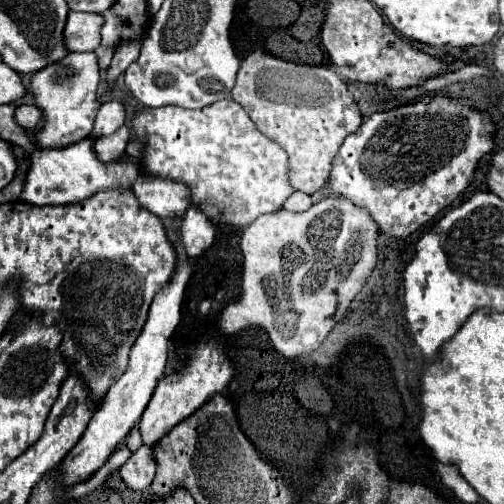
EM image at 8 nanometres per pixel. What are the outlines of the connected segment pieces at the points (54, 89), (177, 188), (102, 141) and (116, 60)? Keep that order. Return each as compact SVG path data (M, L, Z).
M93 52L67 54L63 60L57 60L55 64L43 68L41 72L31 74L31 84L27 90L33 98L33 104L43 114L43 128L35 134L33 142L37 150L65 148L91 134L95 114L101 108L101 102L97 98L97 86L99 68Z
M139 174L139 178L133 184L133 192L145 210L149 210L161 218L179 216L191 204L189 192L183 184L163 180L157 176Z
M121 126L111 136L101 136L95 140L95 152L103 162L115 160L117 156L125 154L125 146L129 142L129 128Z
M127 42L127 44L121 44L121 48L117 50L117 54L113 56L113 60L111 60L111 66L109 66L109 72L107 72L107 80L109 82L115 82L115 78L121 74L121 72L125 72L127 70L127 66L139 56L139 42L135 44L131 44L131 42Z

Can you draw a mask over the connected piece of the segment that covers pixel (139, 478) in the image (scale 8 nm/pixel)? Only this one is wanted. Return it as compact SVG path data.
M141 446L119 470L123 482L133 490L133 492L143 492L149 488L149 484L155 478L155 460L151 446Z

